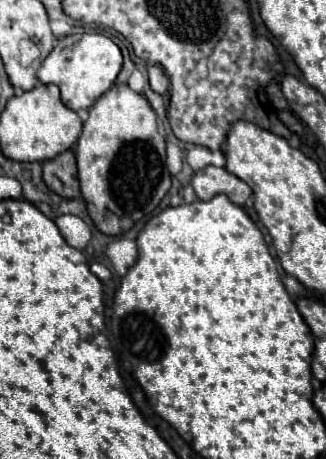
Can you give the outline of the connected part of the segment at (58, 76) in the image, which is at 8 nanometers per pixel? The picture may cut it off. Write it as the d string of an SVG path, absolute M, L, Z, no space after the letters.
M79 33L61 37L49 57L41 63L37 77L41 83L55 83L61 89L65 107L79 111L89 109L107 89L113 87L123 65L121 49L101 33Z

